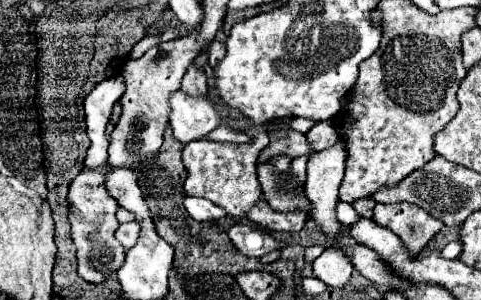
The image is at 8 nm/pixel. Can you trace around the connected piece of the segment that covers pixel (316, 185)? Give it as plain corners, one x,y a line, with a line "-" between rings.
331,146
321,152
313,152
307,162
307,182
305,194
313,202
313,218
319,230
333,242
343,236
341,224
333,216
337,206
337,190
345,170
345,150
343,146

